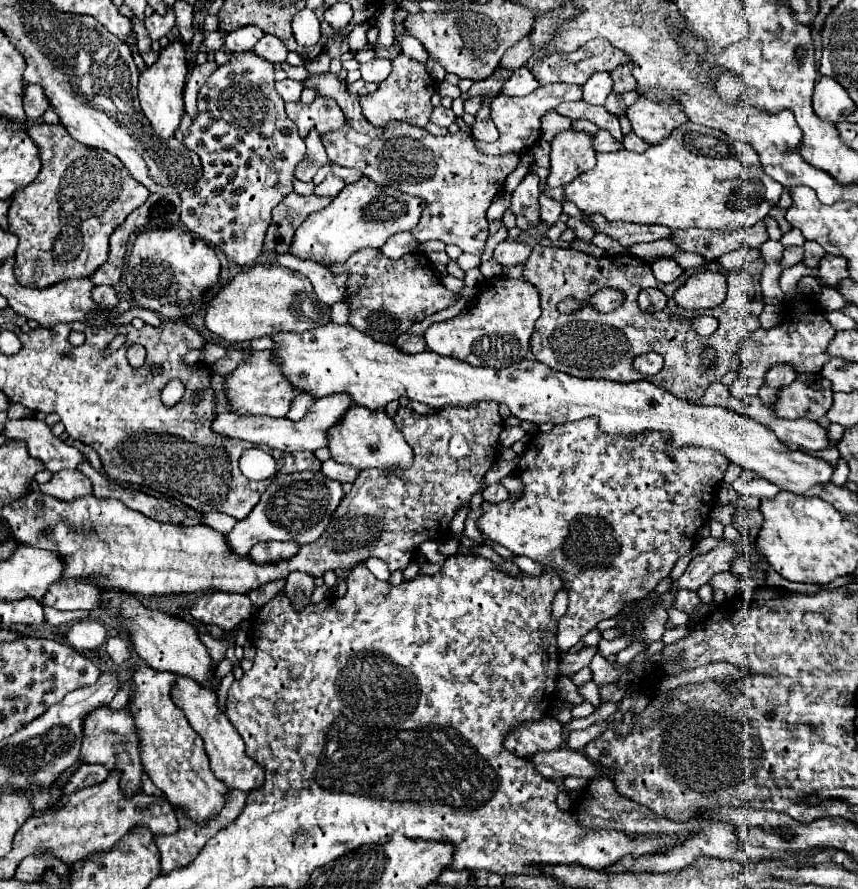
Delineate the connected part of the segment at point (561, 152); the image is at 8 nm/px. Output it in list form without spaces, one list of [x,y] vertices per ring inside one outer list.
[[[566,129],[552,139],[550,151],[550,175],[546,183],[550,187],[562,187],[574,177],[596,165],[594,135],[586,131]]]

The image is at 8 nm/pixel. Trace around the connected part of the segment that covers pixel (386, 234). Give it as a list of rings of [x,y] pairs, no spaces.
[[[368,177],[346,185],[328,207],[306,217],[296,229],[290,253],[300,259],[310,259],[320,265],[334,265],[348,261],[358,249],[380,249],[392,235],[416,227],[424,203],[418,197],[406,195],[394,187],[380,187]]]

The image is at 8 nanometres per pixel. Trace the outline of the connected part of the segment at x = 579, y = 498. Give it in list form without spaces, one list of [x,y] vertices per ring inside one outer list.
[[[586,419],[586,421],[578,421],[578,423],[570,423],[570,425],[558,425],[552,431],[536,433],[530,439],[526,451],[520,455],[516,471],[522,471],[518,475],[520,481],[522,481],[522,495],[516,497],[516,499],[510,497],[510,499],[500,501],[500,503],[488,503],[488,501],[484,501],[482,503],[482,515],[476,521],[476,525],[478,525],[480,533],[486,539],[490,539],[492,543],[502,545],[502,547],[510,549],[516,555],[530,557],[532,561],[540,563],[546,569],[554,569],[560,575],[564,587],[568,589],[568,611],[566,611],[566,615],[558,623],[556,639],[558,639],[558,649],[562,653],[566,653],[588,631],[592,631],[598,621],[612,619],[614,615],[618,615],[618,611],[628,601],[632,601],[636,597],[644,597],[650,591],[654,591],[654,587],[658,585],[658,581],[664,579],[672,571],[674,563],[696,543],[698,529],[708,521],[710,511],[714,509],[714,503],[716,503],[716,489],[718,489],[718,485],[720,485],[726,469],[728,469],[728,461],[720,453],[716,453],[712,449],[694,449],[694,447],[670,449],[670,447],[666,447],[664,437],[660,433],[642,433],[642,435],[632,437],[632,439],[610,437],[606,433],[600,433],[600,429],[598,429],[598,425],[596,425],[594,419]]]

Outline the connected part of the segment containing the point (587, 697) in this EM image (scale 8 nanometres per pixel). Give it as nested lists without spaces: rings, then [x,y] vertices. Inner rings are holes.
[[[594,681],[584,683],[582,687],[578,687],[578,693],[584,697],[584,701],[590,701],[594,707],[600,705],[600,697],[598,697],[598,685]]]

